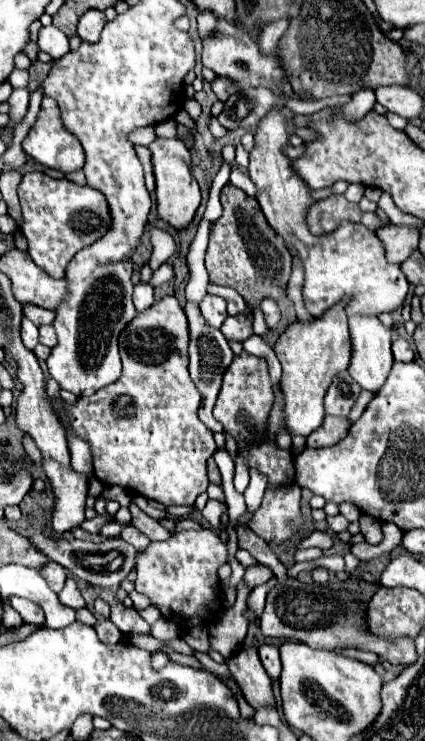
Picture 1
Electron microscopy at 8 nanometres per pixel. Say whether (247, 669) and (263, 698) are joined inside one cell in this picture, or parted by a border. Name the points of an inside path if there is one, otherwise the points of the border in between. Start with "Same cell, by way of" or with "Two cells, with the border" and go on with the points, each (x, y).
Same cell, by way of (263, 685)

